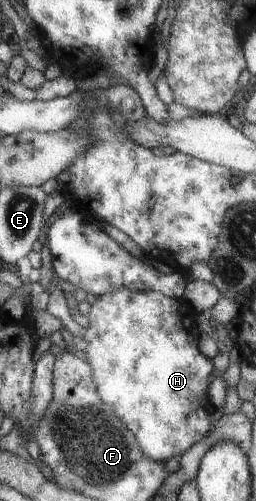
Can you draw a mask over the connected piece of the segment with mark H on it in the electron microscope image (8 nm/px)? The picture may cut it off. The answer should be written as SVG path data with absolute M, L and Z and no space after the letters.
M120 288L115 292L104 292L90 300L90 308L87 313L89 323L82 328L81 339L86 342L86 360L91 367L95 390L102 398L104 404L111 407L119 420L127 427L128 431L134 434L139 450L148 458L154 461L165 462L169 457L179 456L187 447L202 439L203 435L209 430L215 419L215 411L211 408L207 398L208 374L213 369L212 361L197 348L196 342L199 336L199 329L195 320L198 312L184 299L166 297L164 294L155 291L130 291Z

